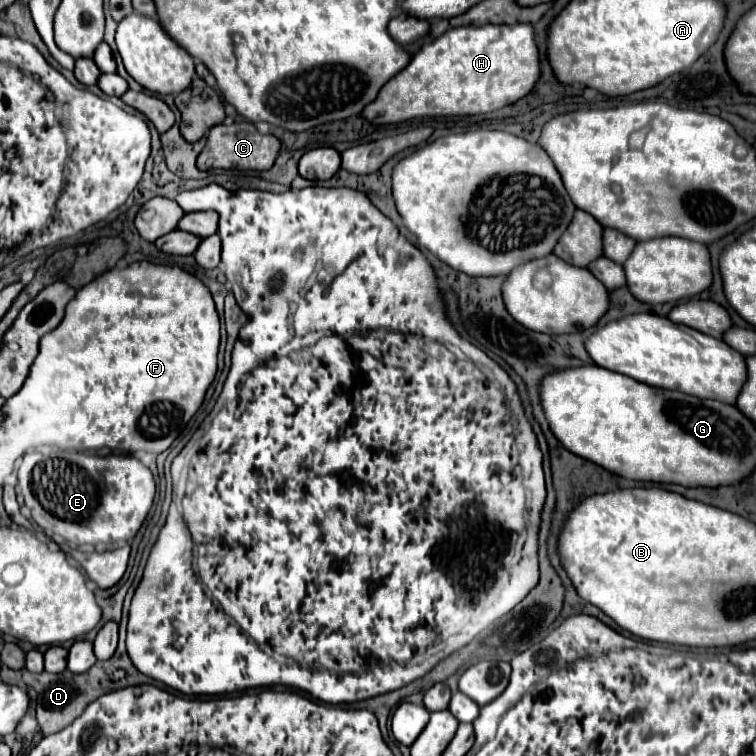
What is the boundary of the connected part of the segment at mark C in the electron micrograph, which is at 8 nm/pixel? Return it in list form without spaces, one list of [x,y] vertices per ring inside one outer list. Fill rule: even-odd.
[[[235,123],[233,125],[215,125],[209,131],[207,145],[197,157],[197,165],[201,171],[209,167],[221,167],[221,169],[251,169],[251,171],[265,171],[271,169],[275,163],[275,157],[279,153],[279,139],[273,135],[261,135],[253,123]]]

